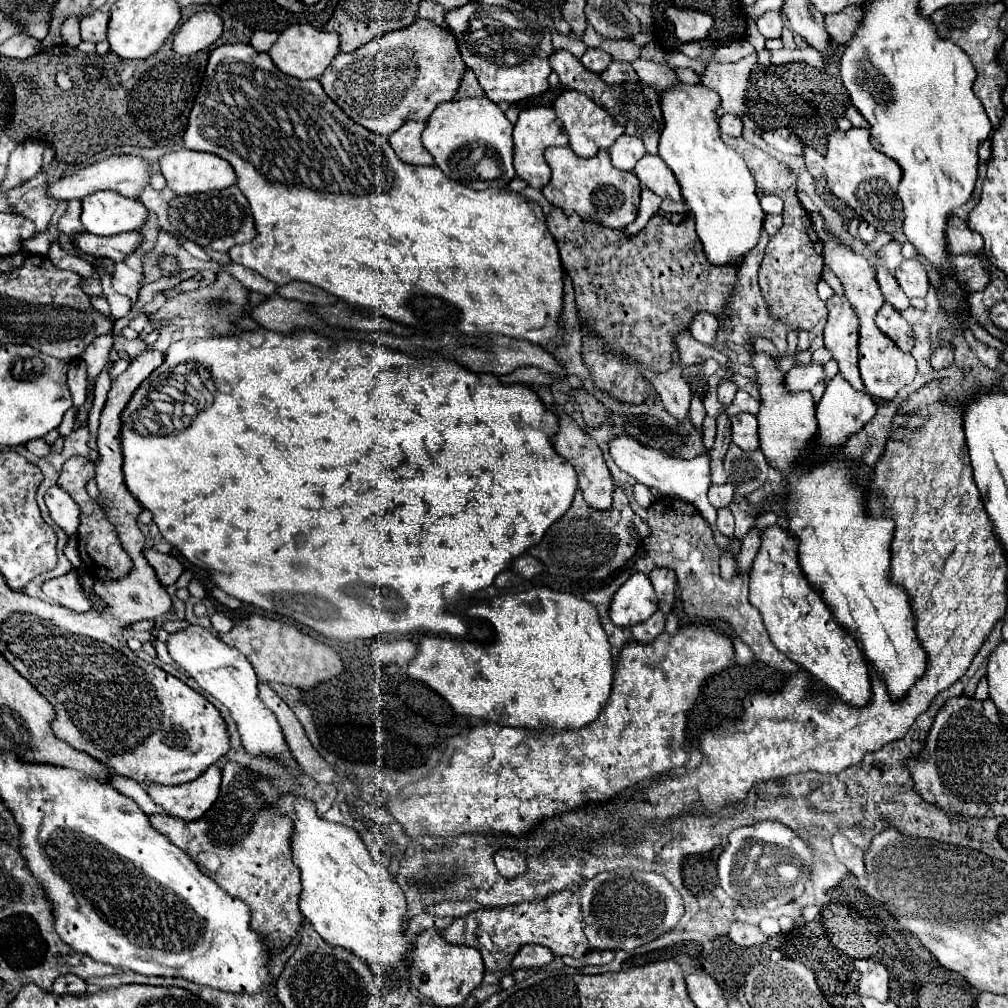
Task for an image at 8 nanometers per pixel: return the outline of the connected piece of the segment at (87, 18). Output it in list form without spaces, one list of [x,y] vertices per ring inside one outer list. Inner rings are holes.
[[[102,11],[88,13],[80,19],[80,35],[84,41],[104,41],[106,39],[106,29],[108,29],[108,15]]]

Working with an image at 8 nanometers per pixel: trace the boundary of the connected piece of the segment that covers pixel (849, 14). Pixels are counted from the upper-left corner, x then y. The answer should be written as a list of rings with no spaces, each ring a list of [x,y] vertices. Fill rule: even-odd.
[[[850,5],[850,7],[842,9],[840,13],[832,13],[832,15],[824,17],[826,33],[830,35],[830,39],[834,43],[846,45],[852,39],[852,33],[860,19],[862,19],[862,11],[856,5]]]

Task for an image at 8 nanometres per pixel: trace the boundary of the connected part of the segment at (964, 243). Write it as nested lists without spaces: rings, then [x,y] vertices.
[[[958,215],[948,217],[948,229],[946,229],[946,251],[952,255],[964,253],[964,255],[974,255],[976,251],[982,249],[982,237],[972,231]]]

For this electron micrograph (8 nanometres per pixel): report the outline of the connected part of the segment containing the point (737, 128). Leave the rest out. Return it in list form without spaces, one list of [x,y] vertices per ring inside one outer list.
[[[722,115],[720,121],[720,133],[726,133],[730,137],[740,137],[742,135],[742,121],[738,119],[738,115]]]

